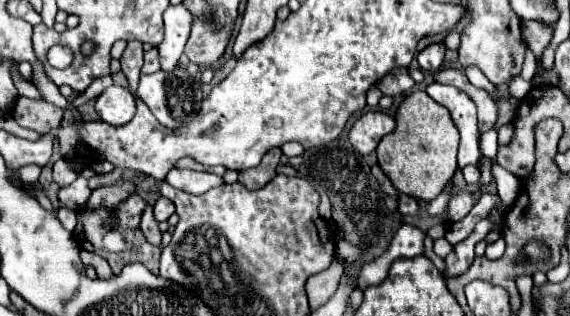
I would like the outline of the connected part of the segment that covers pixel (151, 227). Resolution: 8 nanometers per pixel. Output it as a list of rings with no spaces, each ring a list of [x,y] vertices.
[[[151,203],[145,205],[145,211],[141,215],[141,231],[145,235],[145,239],[151,243],[151,245],[159,245],[161,243],[161,231],[157,227],[157,221],[153,217],[153,211],[151,211]]]

